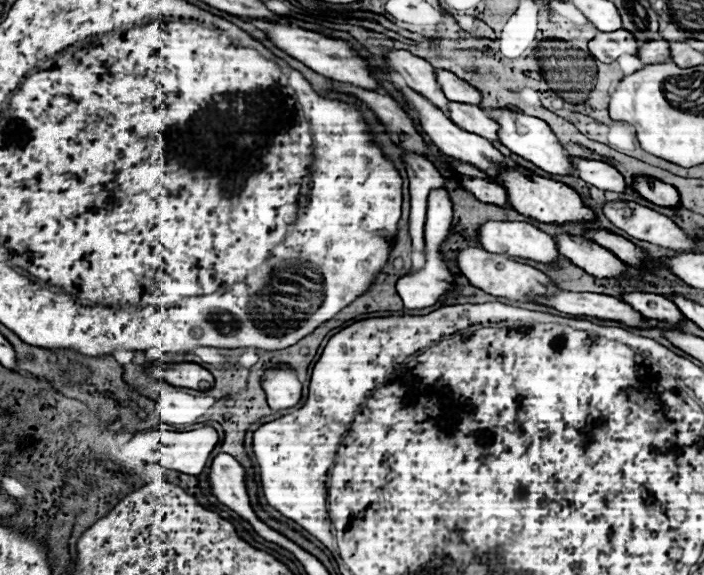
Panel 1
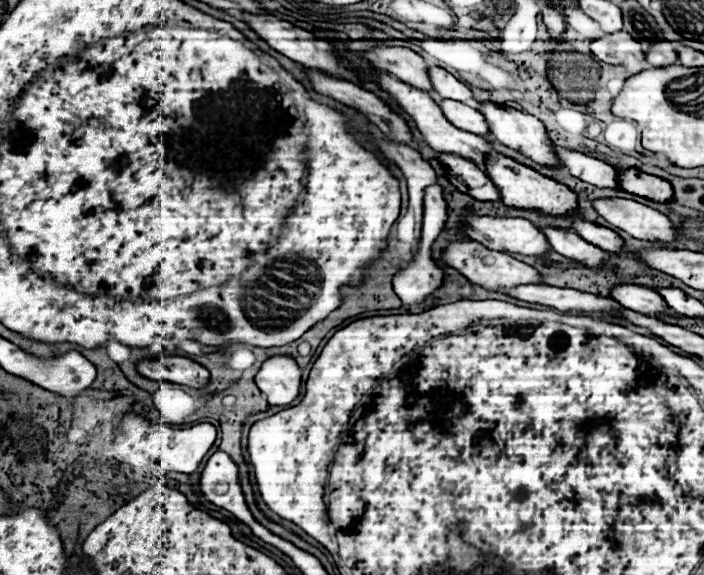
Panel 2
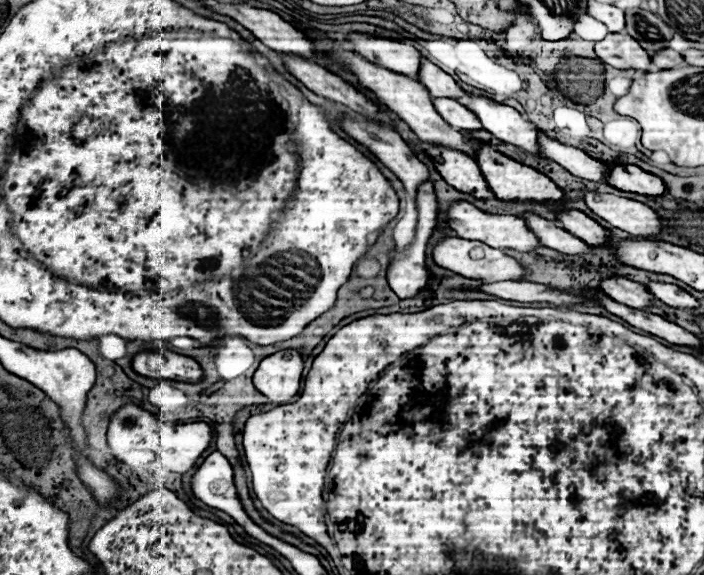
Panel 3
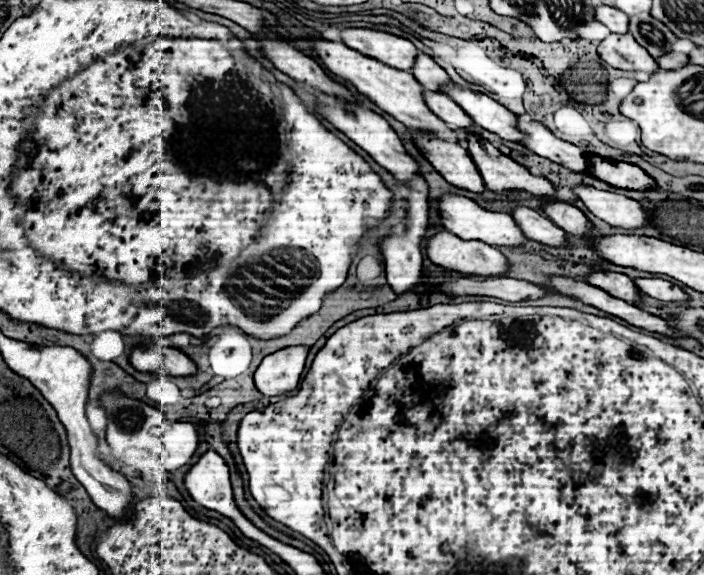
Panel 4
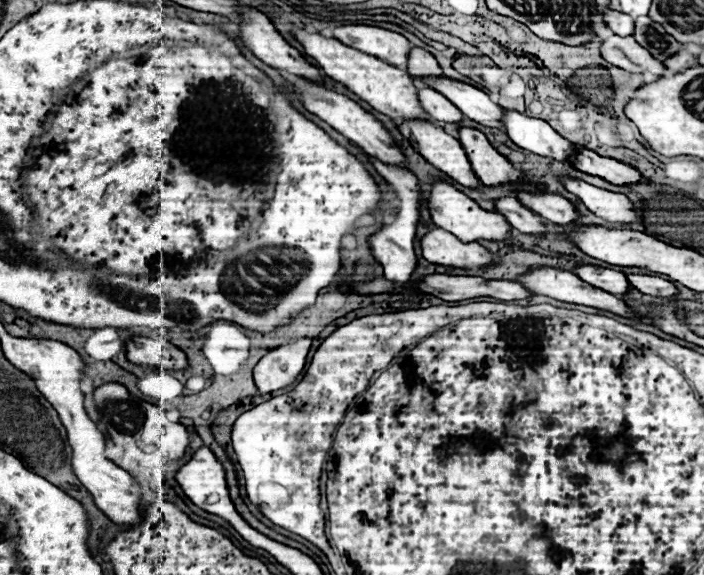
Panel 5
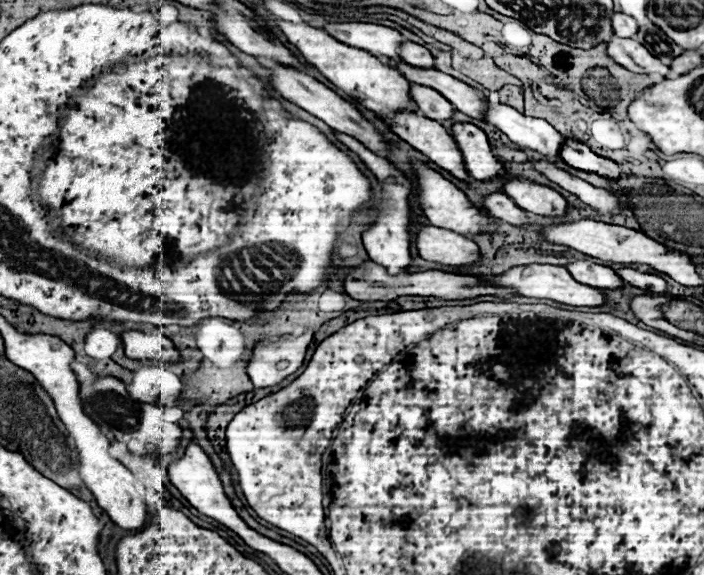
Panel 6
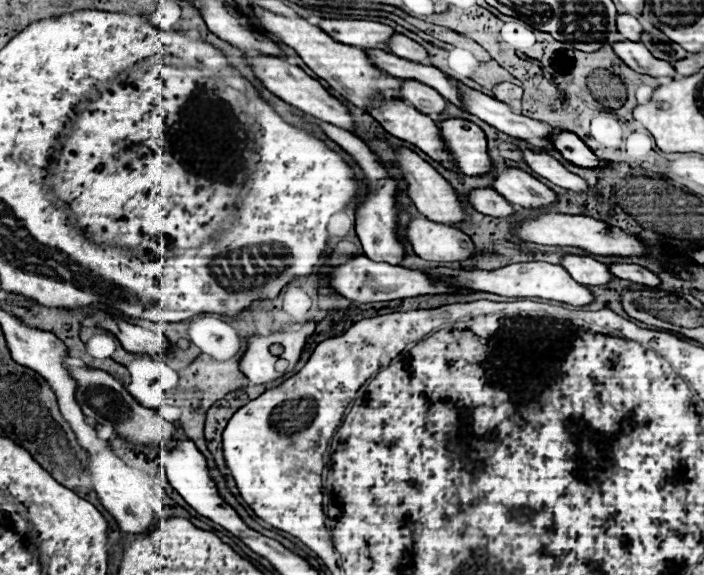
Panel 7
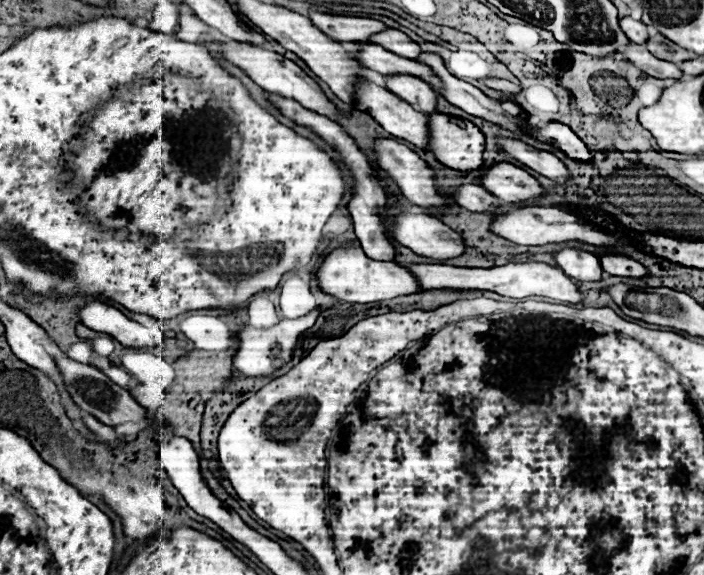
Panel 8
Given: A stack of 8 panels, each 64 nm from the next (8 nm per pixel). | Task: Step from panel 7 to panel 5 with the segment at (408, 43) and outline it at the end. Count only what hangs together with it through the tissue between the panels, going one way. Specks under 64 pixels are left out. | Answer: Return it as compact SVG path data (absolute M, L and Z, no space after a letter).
M412 48L410 58L408 58L408 72L418 78L444 76L444 72L438 66L438 62L434 60L434 56L430 56L430 52L426 52L422 48Z

